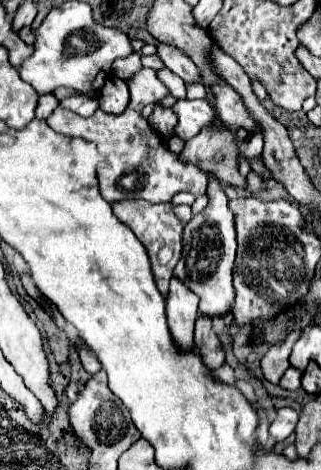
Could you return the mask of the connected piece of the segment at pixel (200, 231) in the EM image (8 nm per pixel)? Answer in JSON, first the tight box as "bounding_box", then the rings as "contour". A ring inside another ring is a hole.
{"bounding_box":[175,177,237,315],"contour":[[[209,177],[207,195],[209,195],[207,207],[185,225],[183,253],[175,267],[175,277],[179,277],[195,295],[199,295],[201,313],[227,315],[227,309],[235,299],[235,289],[231,285],[231,271],[237,249],[233,211],[227,205],[229,199],[225,195],[225,185],[219,183],[215,177]]]}

